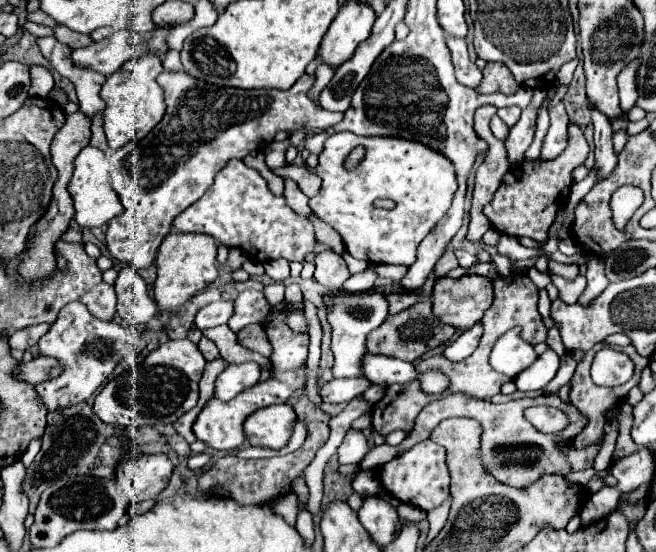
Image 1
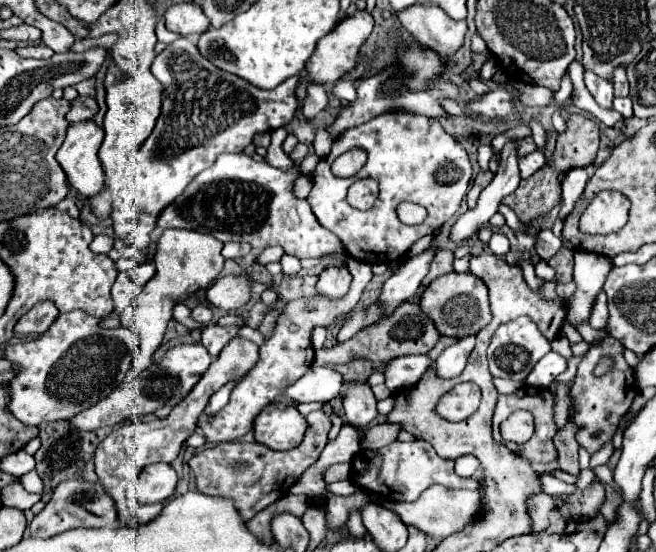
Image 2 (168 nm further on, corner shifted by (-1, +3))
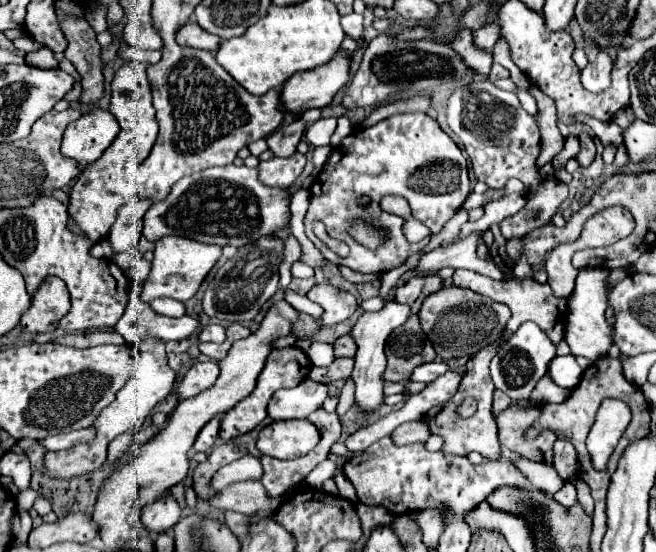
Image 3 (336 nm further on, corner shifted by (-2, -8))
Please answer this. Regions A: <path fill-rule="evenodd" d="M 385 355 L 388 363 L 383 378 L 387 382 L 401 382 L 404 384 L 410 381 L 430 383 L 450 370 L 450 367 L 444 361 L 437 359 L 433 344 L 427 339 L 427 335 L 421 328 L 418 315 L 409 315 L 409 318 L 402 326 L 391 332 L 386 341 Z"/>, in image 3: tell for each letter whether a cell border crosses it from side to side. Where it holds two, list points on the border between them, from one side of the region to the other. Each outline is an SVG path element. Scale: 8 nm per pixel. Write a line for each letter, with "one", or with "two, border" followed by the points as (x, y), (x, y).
A: two, border (438, 359), (419, 365), (410, 375), (411, 380)

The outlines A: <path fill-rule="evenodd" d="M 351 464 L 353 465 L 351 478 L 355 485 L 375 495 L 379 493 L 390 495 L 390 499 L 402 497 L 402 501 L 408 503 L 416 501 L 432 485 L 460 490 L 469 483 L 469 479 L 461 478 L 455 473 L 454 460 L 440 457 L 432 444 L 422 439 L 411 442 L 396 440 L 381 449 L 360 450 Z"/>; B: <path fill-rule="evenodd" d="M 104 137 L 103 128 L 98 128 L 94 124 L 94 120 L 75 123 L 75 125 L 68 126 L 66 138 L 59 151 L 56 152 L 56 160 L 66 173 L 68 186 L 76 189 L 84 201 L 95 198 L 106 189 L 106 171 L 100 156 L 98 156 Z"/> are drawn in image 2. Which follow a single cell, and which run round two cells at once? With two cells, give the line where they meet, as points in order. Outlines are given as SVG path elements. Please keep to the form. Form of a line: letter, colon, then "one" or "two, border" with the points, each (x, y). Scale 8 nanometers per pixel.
A: one
B: one

